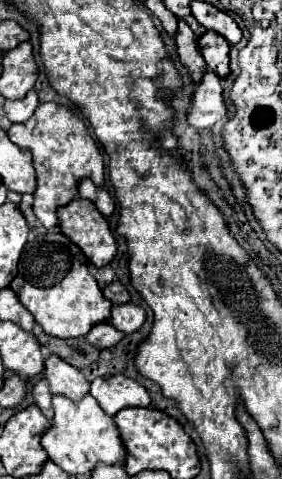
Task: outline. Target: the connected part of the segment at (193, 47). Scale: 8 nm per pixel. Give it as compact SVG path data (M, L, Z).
M179 21L177 25L177 33L175 33L175 49L179 55L179 61L189 69L191 79L197 83L203 77L203 71L207 71L207 63L199 53L197 47L197 37L191 31L191 27L187 27L187 23Z

